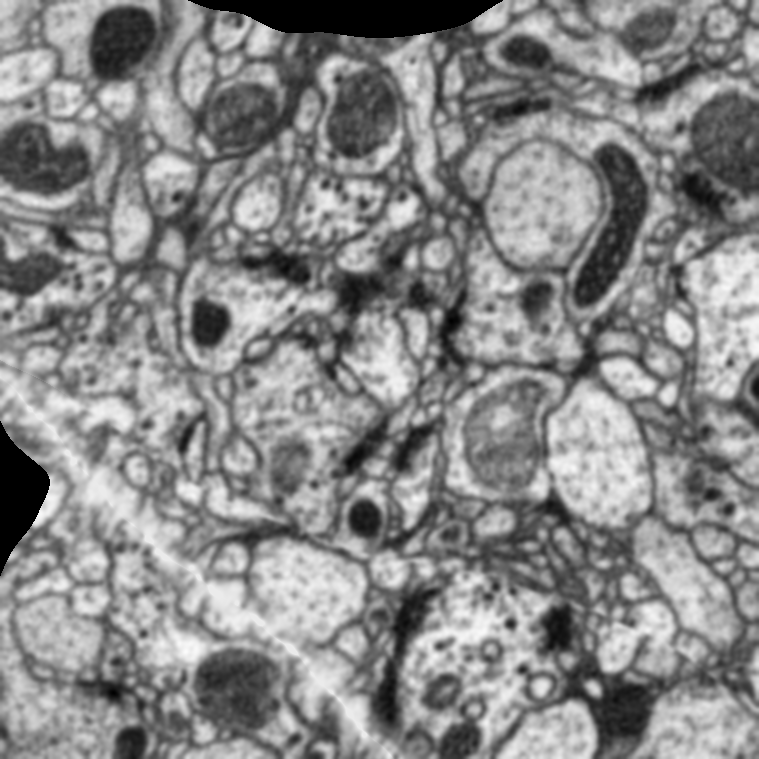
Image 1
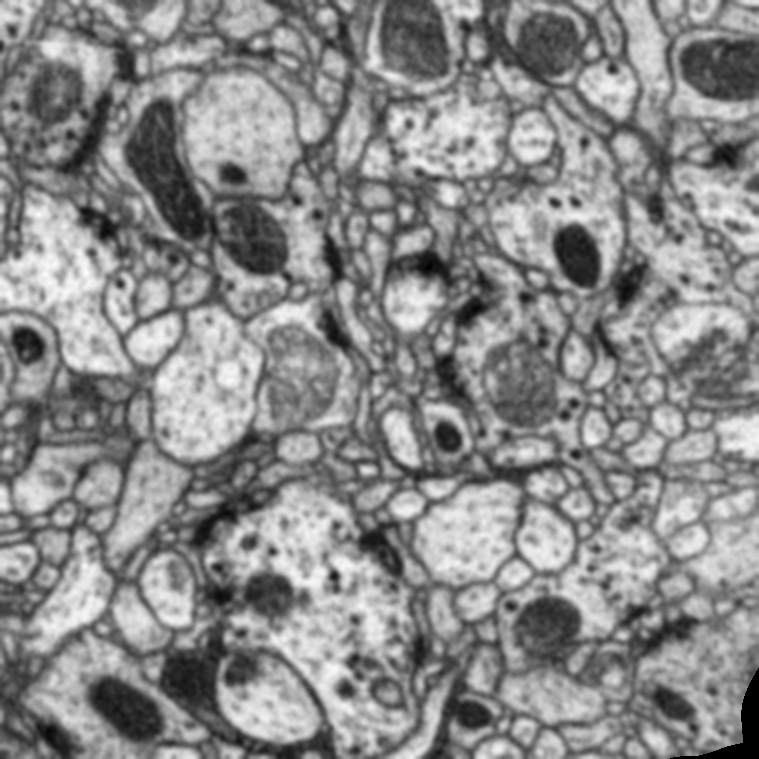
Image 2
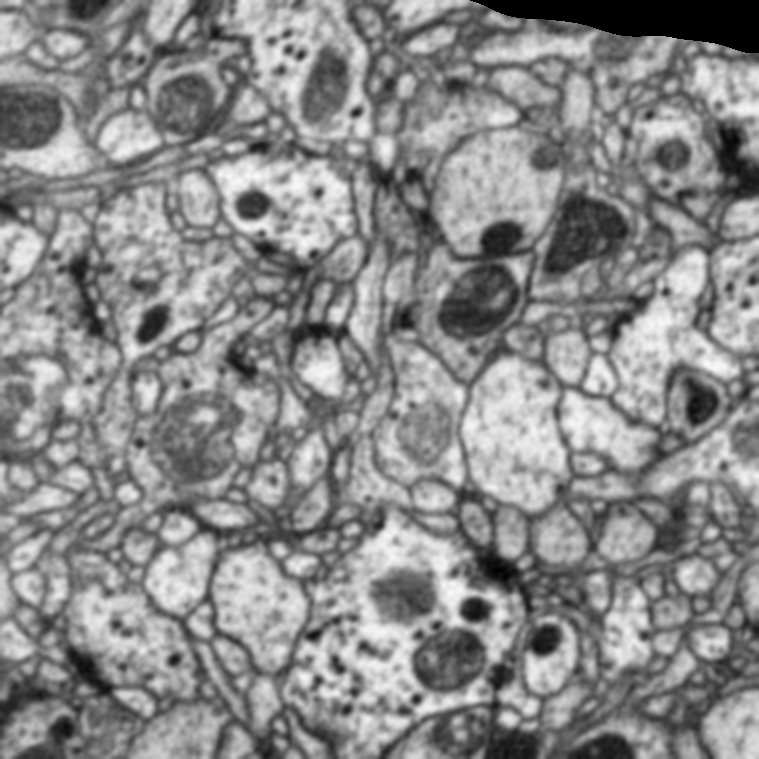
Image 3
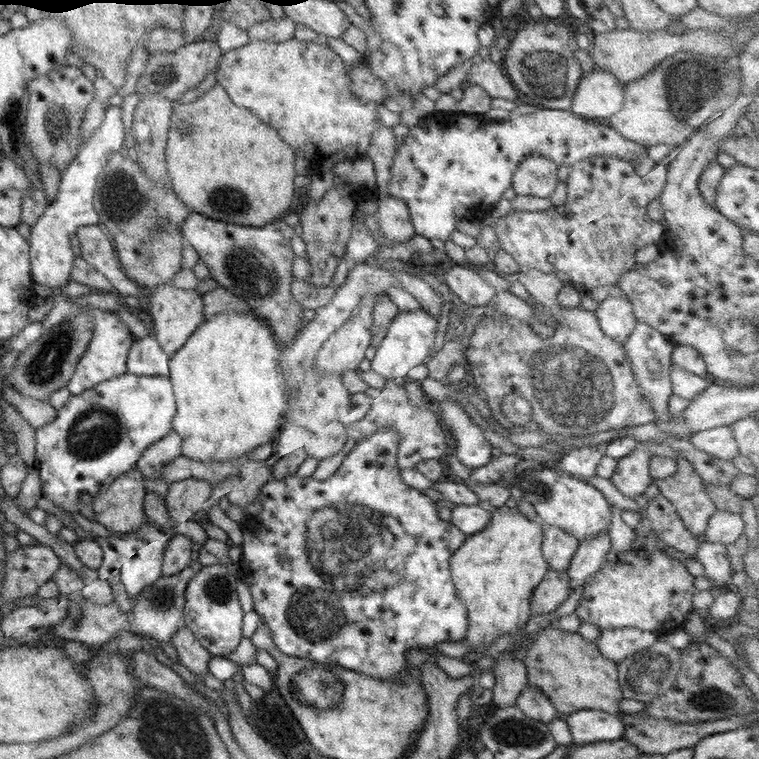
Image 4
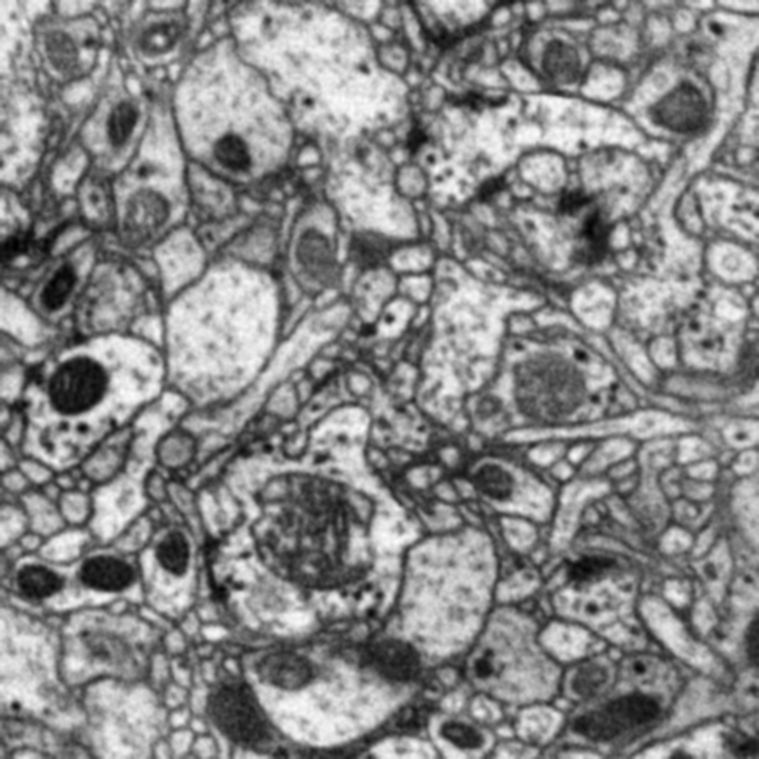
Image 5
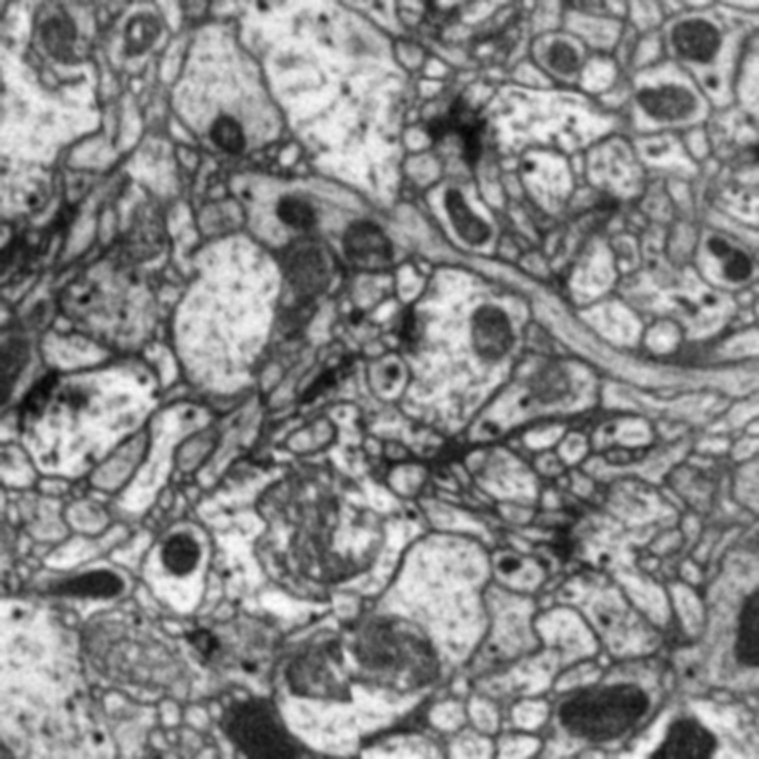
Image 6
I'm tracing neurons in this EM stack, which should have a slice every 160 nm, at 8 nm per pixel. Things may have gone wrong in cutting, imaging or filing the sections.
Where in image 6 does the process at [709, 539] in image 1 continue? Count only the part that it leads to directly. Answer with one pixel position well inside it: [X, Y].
[110, 477]

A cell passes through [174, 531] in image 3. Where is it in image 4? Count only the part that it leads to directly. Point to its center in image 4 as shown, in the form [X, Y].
[580, 463]

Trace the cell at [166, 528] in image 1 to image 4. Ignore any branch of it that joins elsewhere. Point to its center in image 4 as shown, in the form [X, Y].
[720, 442]

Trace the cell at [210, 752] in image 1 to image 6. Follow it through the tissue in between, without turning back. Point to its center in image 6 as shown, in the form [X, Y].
[511, 635]

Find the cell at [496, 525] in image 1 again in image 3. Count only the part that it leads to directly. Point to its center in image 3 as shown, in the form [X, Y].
[429, 497]

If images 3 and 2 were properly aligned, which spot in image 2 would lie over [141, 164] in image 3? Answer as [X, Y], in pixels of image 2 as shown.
[594, 110]

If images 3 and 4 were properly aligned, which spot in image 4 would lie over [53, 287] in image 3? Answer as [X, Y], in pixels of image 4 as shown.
[700, 230]

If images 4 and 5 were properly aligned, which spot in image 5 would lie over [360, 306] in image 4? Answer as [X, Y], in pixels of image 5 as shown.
[355, 275]

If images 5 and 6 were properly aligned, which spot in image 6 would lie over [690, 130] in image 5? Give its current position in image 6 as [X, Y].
[686, 121]

